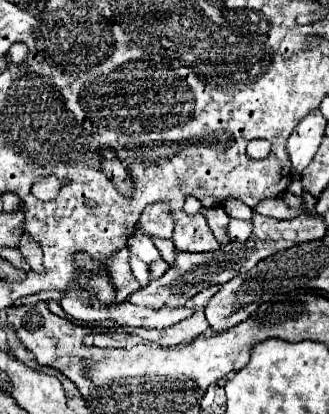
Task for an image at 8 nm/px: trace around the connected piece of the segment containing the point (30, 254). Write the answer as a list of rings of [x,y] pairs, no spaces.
[[[28,232],[22,234],[22,240],[20,240],[20,248],[18,250],[22,252],[24,260],[32,266],[32,270],[36,270],[36,272],[44,270],[44,266],[42,266],[42,250],[34,246],[34,242],[28,238]]]

